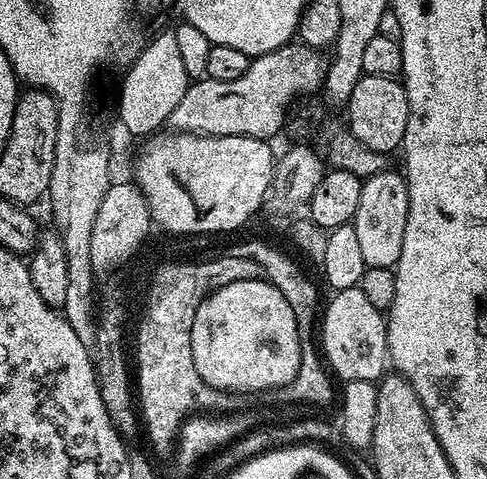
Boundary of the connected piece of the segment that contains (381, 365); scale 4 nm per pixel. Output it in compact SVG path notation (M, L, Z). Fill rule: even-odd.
M356 286L336 291L332 297L329 307L326 310L324 307L323 317L319 322L319 346L328 369L334 375L337 373L342 383L351 380L376 383L386 373L389 357L386 315L377 310L375 304L370 304L367 296L363 296L361 289Z

